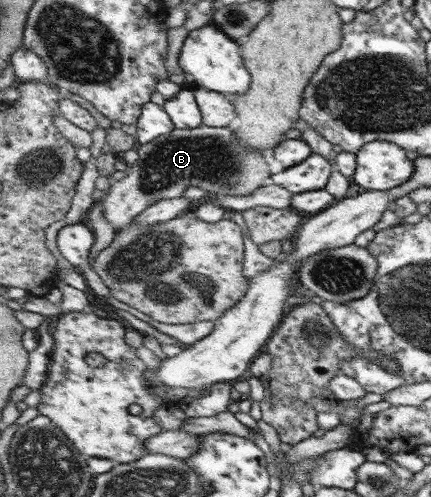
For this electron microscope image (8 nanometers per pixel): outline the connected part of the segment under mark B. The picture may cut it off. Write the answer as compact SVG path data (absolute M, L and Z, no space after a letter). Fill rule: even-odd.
M201 124L190 129L175 128L151 142L138 145L136 150L139 158L132 165L127 166L127 174L122 179L112 183L109 192L102 200L103 216L115 231L127 226L131 220L145 212L146 208L153 206L160 200L183 197L183 192L189 186L198 186L207 194L245 196L259 190L267 178L285 169L274 158L273 149L267 148L263 151L250 149L237 136L233 126L217 128Z

